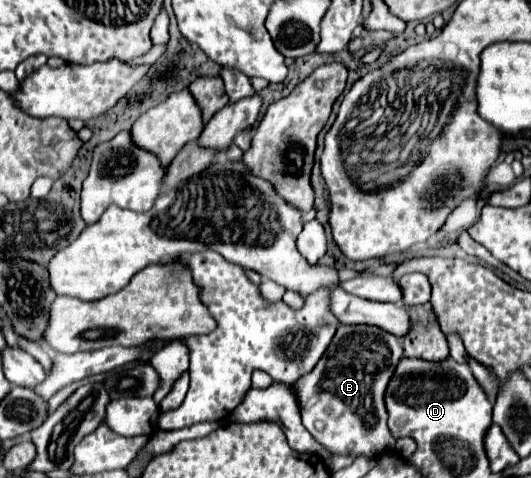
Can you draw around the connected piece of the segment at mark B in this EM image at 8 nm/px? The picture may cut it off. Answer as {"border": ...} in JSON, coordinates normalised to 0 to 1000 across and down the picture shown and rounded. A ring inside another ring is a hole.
{"border":[[[640,680],[595,768],[557,797],[554,818],[565,839],[569,885],[618,948],[708,956],[742,939],[746,918],[727,885],[723,814],[753,747],[750,705],[731,701],[731,692],[693,680]]]}

